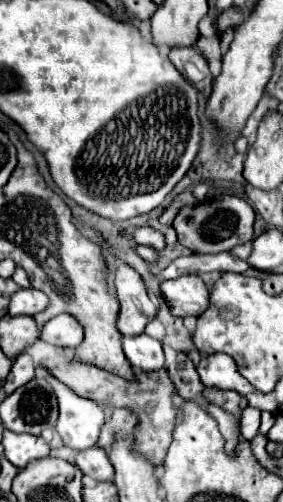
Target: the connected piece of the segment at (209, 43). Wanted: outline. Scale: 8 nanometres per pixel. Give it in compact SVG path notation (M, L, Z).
M200 35L198 41L196 41L196 47L200 51L204 51L206 59L220 59L222 57L222 53L220 53L220 37L218 35L212 35L212 37Z

